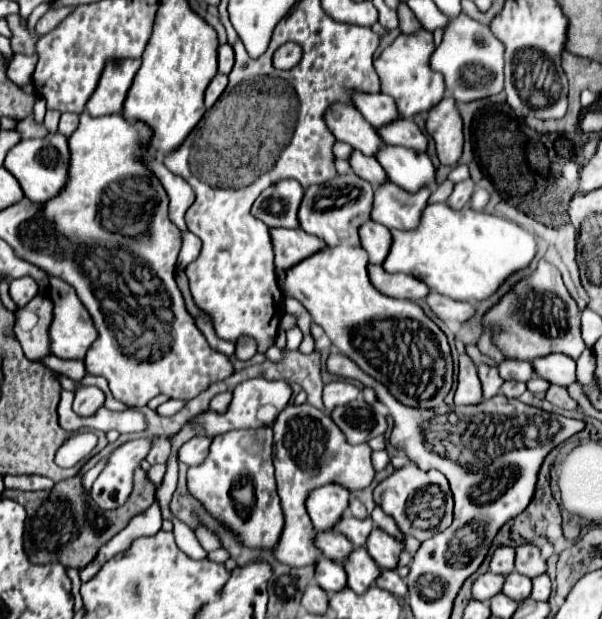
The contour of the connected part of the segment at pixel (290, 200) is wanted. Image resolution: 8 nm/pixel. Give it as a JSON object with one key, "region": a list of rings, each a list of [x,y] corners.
{"region":[[[281,179],[267,187],[253,205],[253,215],[269,227],[299,227],[297,209],[303,187],[293,179]]]}

